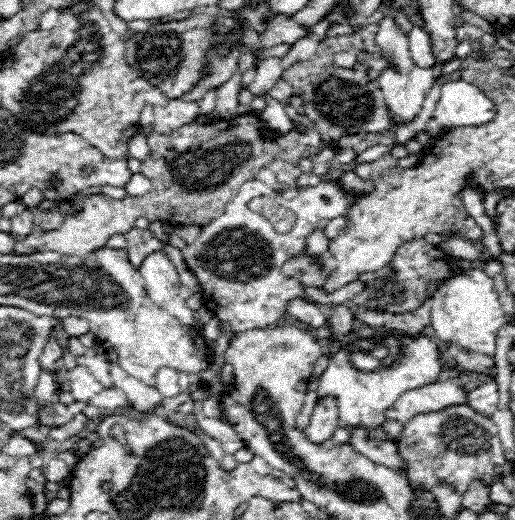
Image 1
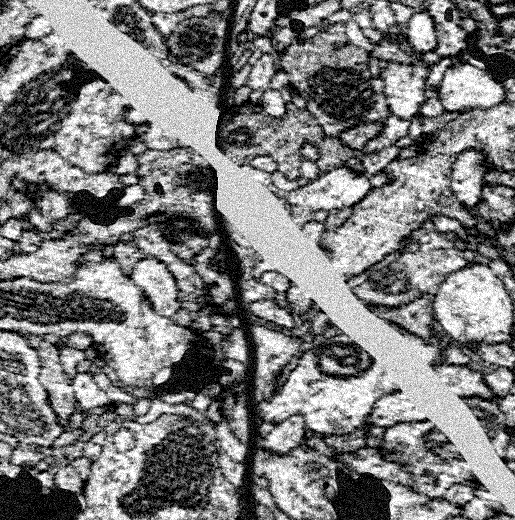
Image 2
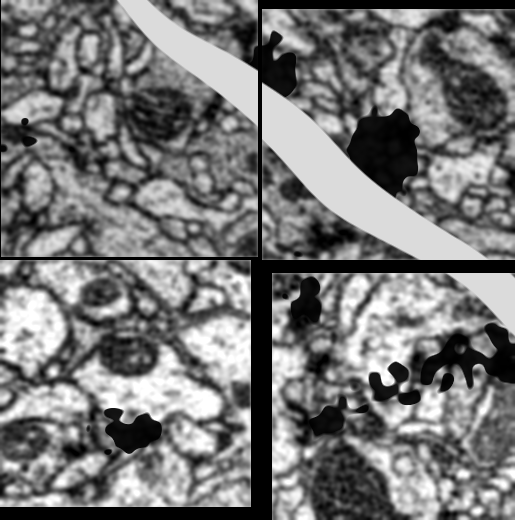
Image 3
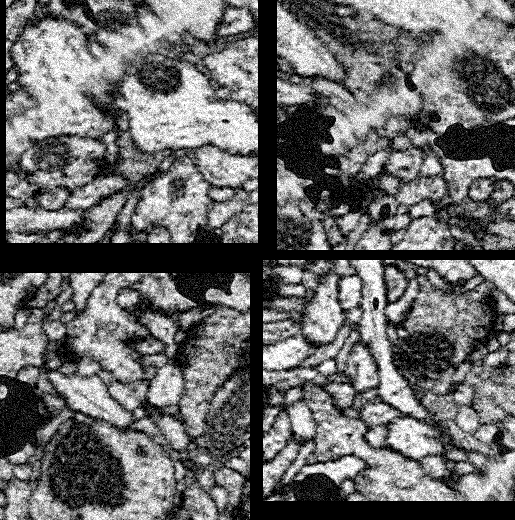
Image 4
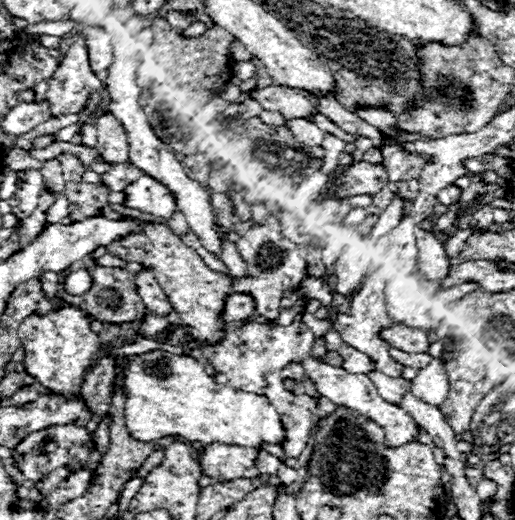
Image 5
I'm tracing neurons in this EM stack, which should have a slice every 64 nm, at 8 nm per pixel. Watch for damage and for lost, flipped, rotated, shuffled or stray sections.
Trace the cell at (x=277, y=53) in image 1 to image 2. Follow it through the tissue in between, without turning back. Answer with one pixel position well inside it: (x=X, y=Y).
(x=282, y=39)

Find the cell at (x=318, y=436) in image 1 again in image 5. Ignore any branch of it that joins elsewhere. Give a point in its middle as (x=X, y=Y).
(x=223, y=463)

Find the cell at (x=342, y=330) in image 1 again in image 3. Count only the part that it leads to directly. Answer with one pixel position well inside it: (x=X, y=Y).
(x=146, y=303)

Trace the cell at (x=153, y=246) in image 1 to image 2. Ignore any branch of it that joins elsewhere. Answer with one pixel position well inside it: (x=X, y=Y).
(x=126, y=256)

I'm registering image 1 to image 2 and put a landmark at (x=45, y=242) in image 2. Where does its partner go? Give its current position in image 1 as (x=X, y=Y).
(x=68, y=219)

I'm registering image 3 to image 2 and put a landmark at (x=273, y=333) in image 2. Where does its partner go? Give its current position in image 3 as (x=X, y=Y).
(x=200, y=324)

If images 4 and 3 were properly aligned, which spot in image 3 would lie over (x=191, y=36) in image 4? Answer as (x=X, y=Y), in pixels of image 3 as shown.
(x=168, y=313)

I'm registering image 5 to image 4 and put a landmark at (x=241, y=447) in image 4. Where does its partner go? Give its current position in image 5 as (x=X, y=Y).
(x=508, y=444)

